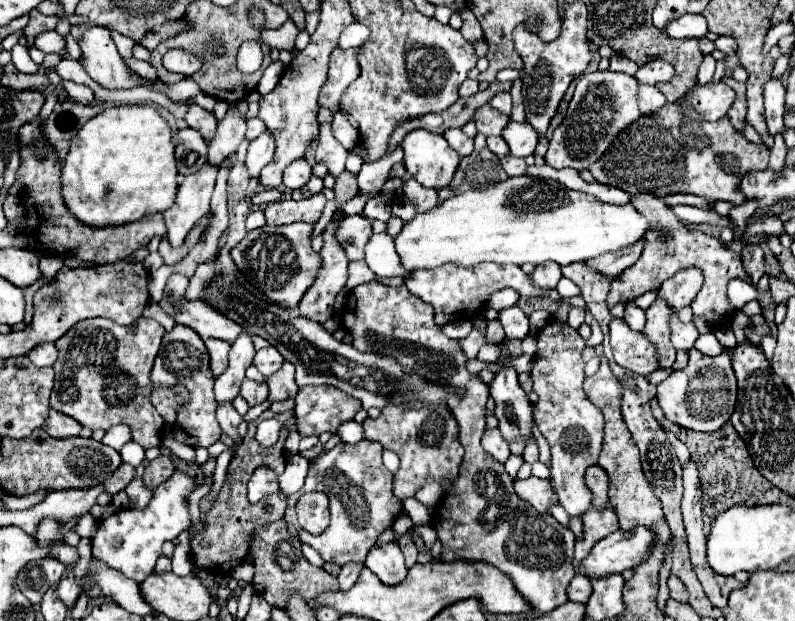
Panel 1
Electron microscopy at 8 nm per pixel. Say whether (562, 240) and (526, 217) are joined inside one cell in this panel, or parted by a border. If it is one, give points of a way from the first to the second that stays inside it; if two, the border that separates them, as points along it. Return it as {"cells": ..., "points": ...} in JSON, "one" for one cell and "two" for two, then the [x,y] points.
{"cells":"one","points":[[544,224]]}

